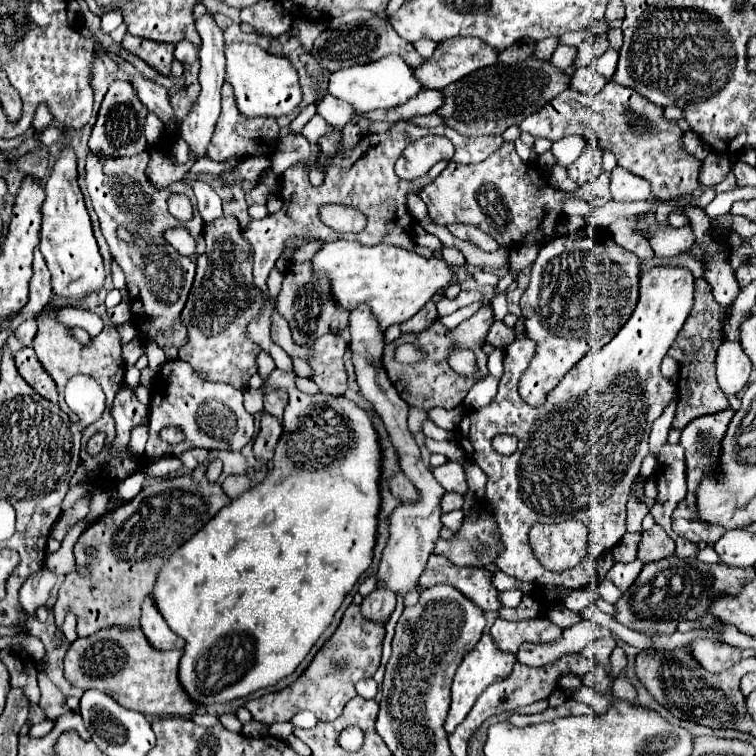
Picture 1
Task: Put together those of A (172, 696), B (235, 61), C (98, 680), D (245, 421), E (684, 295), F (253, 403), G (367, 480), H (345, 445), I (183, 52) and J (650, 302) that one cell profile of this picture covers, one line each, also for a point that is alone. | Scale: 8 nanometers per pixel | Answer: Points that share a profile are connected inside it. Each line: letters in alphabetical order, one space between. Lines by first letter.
A C
B
D
E J
F
G H
I

